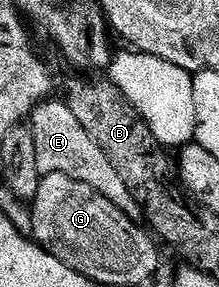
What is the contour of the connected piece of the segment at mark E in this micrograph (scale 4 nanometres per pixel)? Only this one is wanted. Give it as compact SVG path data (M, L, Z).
M47 100L39 102L30 113L28 125L32 132L32 141L36 147L36 168L43 176L47 174L59 174L68 176L80 184L88 184L88 188L96 188L100 196L112 200L116 208L120 208L132 219L142 218L142 209L132 200L132 192L128 192L128 187L124 185L124 180L116 173L116 168L112 168L108 156L100 152L100 147L94 143L92 136L84 132L80 120L72 116L72 110L68 108L65 101Z

